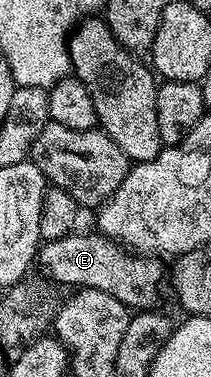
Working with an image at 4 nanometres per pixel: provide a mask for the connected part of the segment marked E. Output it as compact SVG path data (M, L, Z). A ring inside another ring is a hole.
M74 231L63 239L44 242L35 258L39 269L41 265L42 271L61 285L107 291L107 295L119 299L119 303L129 306L130 310L152 310L161 293L161 280L167 277L166 266L164 269L161 266L164 264L156 256L138 255L100 232L81 232Z

